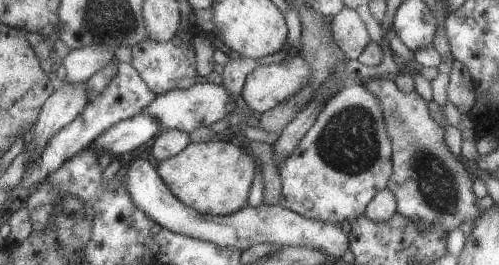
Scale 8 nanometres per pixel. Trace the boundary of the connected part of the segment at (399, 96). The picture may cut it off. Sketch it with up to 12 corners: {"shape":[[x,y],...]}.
{"shape":[[375,76],[401,216],[451,233],[483,210],[417,91]]}

